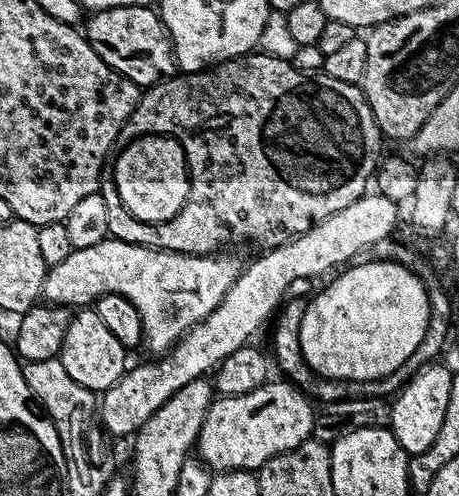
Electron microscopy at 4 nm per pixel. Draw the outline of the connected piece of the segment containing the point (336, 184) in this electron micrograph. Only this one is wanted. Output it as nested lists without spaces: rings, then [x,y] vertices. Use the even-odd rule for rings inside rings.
[[[261,51],[251,52],[245,57],[235,57],[233,61],[224,61],[221,65],[215,65],[208,70],[199,73],[178,73],[172,77],[167,77],[165,81],[158,81],[155,85],[149,86],[139,96],[136,107],[132,115],[120,127],[120,135],[116,142],[117,148],[122,150],[128,147],[138,137],[158,134],[162,137],[171,137],[182,147],[186,159],[186,173],[190,179],[190,190],[188,191],[186,202],[180,207],[179,213],[170,221],[158,224],[143,224],[134,218],[118,199],[117,187],[114,185],[114,167],[107,163],[102,167],[102,179],[100,182],[100,192],[104,199],[104,207],[108,207],[108,234],[113,240],[127,241],[133,245],[139,243],[147,245],[150,249],[165,248],[170,253],[191,253],[197,257],[204,257],[211,253],[217,253],[230,240],[251,241],[254,245],[261,247],[273,247],[285,245],[292,237],[297,237],[299,233],[308,231],[316,223],[328,219],[328,215],[336,215],[336,211],[344,211],[356,199],[360,199],[367,192],[366,184],[371,184],[372,178],[378,168],[380,154],[383,152],[382,141],[384,134],[379,129],[376,119],[372,115],[370,105],[366,102],[366,95],[358,85],[340,83],[340,79],[332,79],[324,72],[302,72],[291,65],[289,60],[280,57],[269,57],[267,53]]]

